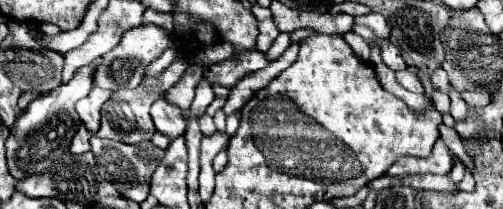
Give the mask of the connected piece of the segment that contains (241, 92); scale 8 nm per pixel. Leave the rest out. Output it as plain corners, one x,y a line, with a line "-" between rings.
293,43
289,45
289,49
275,61
271,61
267,67
255,71
255,75
247,75
243,77
229,93
227,97
227,103
223,107
223,113
225,115
231,115
231,113
237,113
241,111
241,107
257,93
261,91
263,87
267,87
267,83
271,83
271,79
275,79
275,75
279,75
281,71
285,71
287,67
291,67
291,63
295,61
295,55
299,51
299,45

